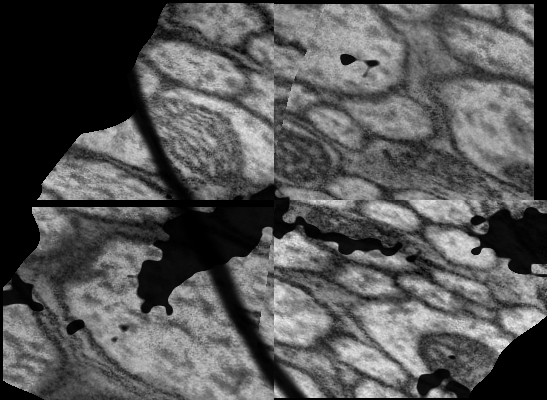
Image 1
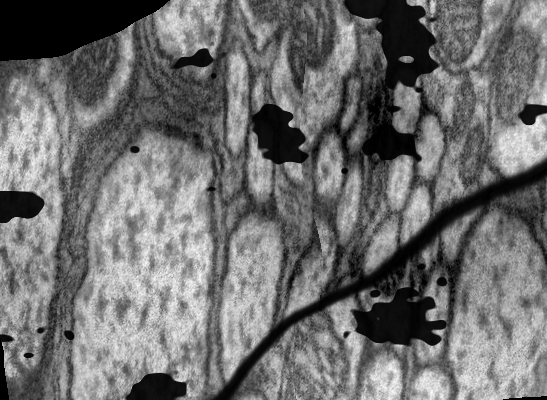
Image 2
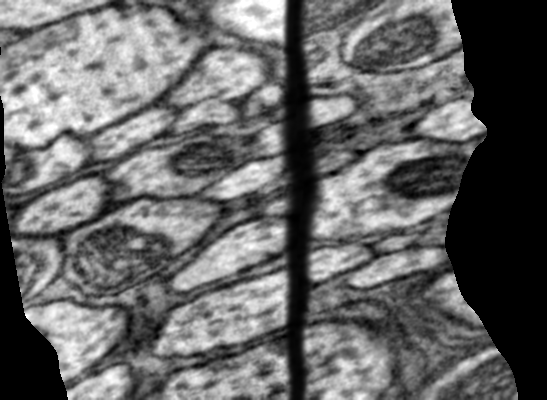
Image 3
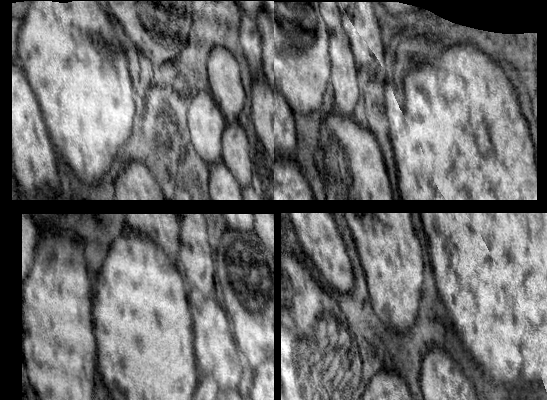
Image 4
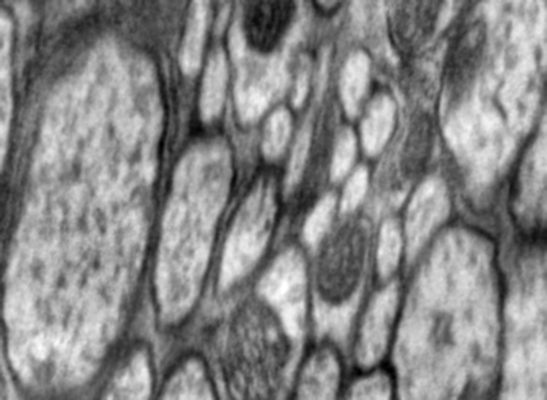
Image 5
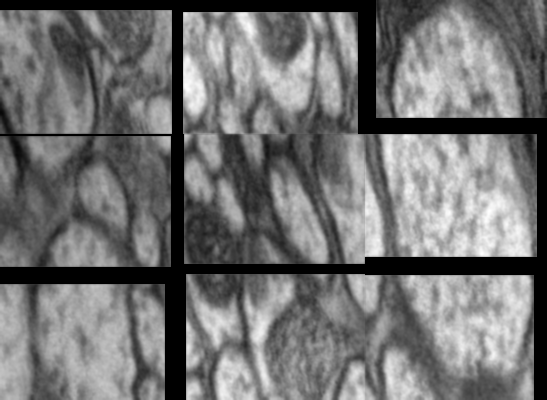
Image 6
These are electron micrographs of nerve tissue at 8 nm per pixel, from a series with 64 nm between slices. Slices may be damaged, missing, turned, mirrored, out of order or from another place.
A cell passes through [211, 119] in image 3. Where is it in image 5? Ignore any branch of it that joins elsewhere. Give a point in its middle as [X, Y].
[389, 252]

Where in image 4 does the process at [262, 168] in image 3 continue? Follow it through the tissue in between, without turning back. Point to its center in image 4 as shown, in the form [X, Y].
[265, 225]

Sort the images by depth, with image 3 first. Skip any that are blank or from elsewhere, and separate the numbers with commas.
3, 2, 5, 1, 6, 4

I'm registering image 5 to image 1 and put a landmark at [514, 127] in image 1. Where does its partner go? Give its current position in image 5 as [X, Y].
[492, 103]

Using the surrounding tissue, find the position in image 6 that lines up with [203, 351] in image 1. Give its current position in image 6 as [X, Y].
[475, 219]

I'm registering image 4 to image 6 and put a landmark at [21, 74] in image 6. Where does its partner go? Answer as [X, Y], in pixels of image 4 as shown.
[58, 78]

